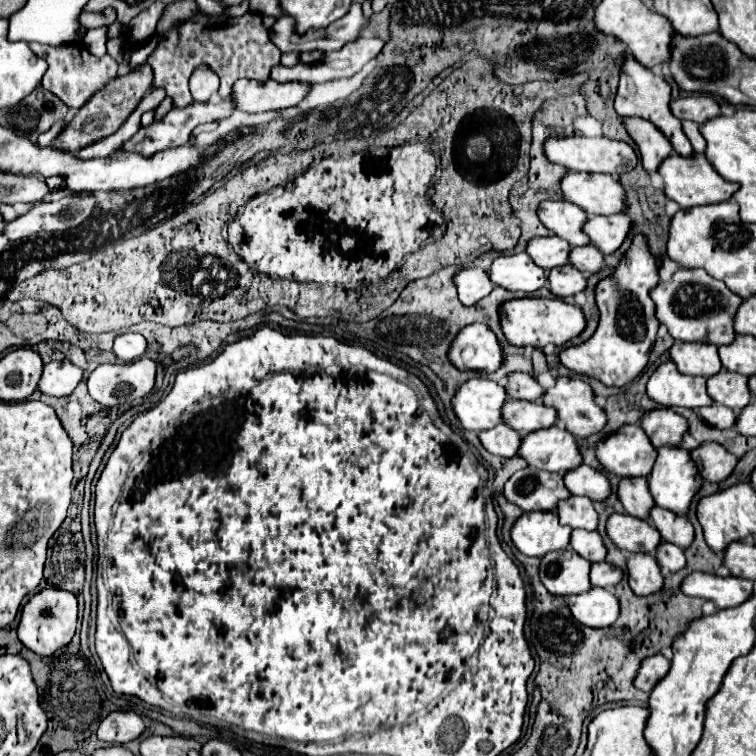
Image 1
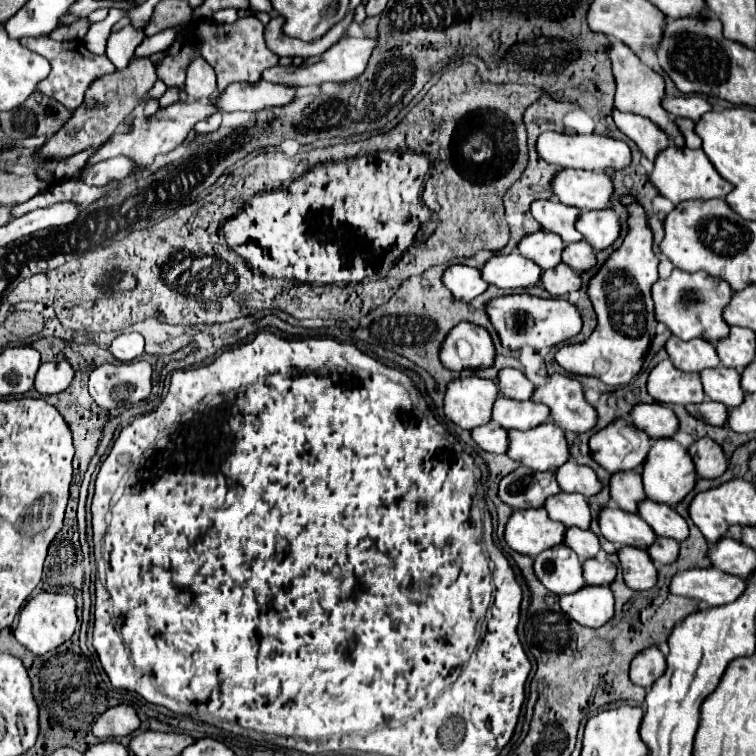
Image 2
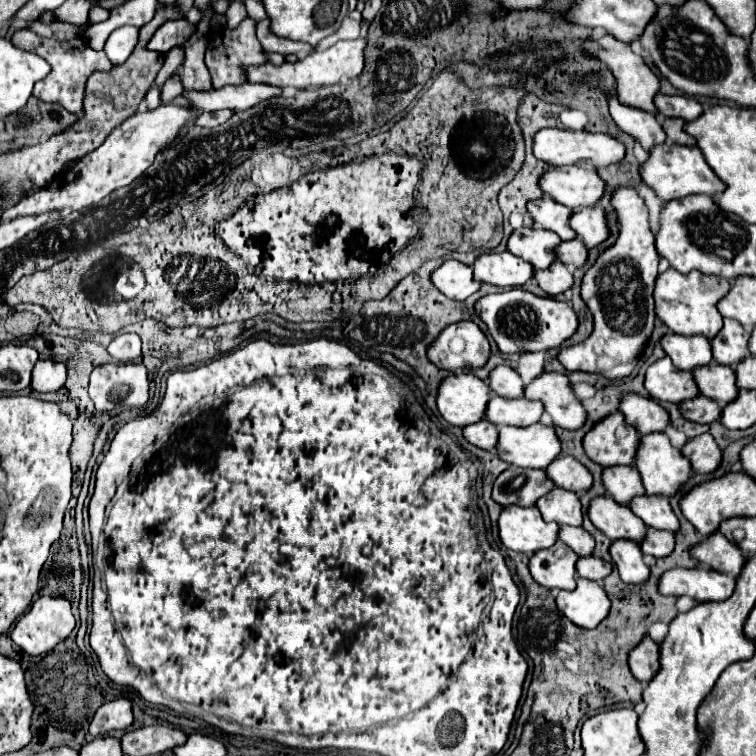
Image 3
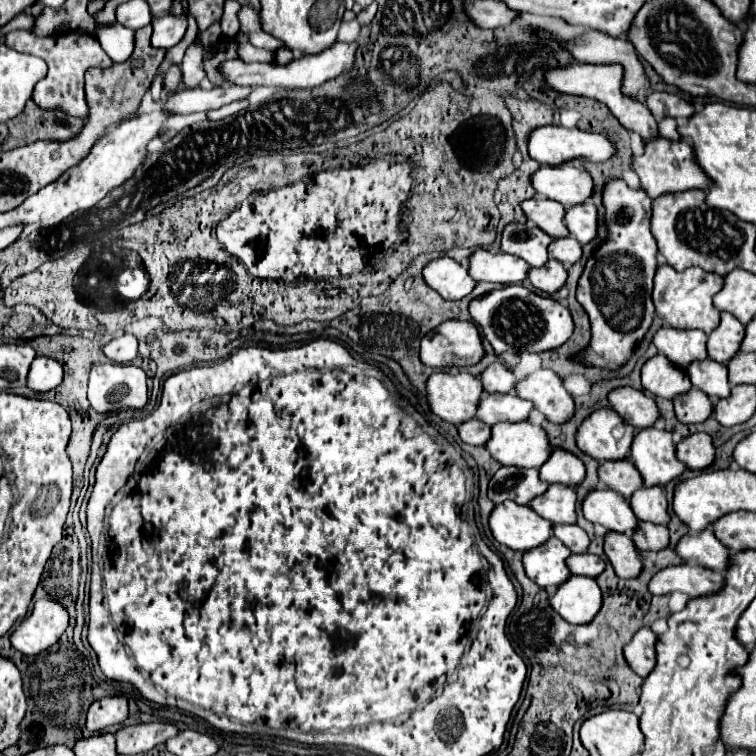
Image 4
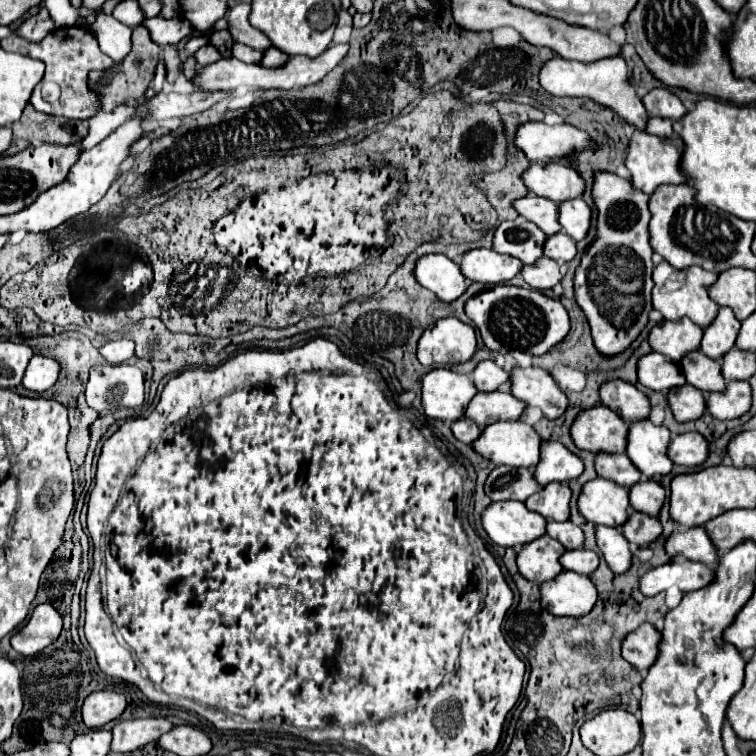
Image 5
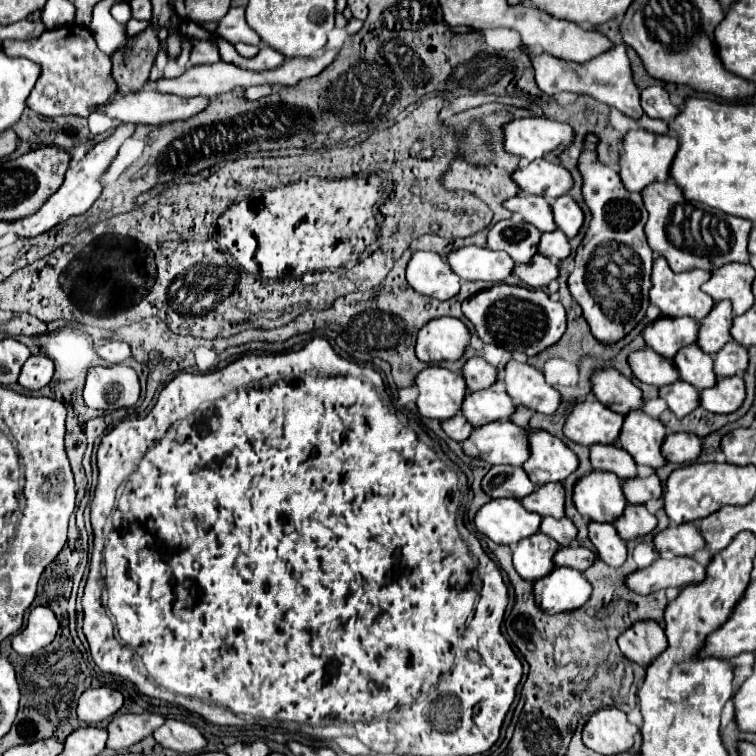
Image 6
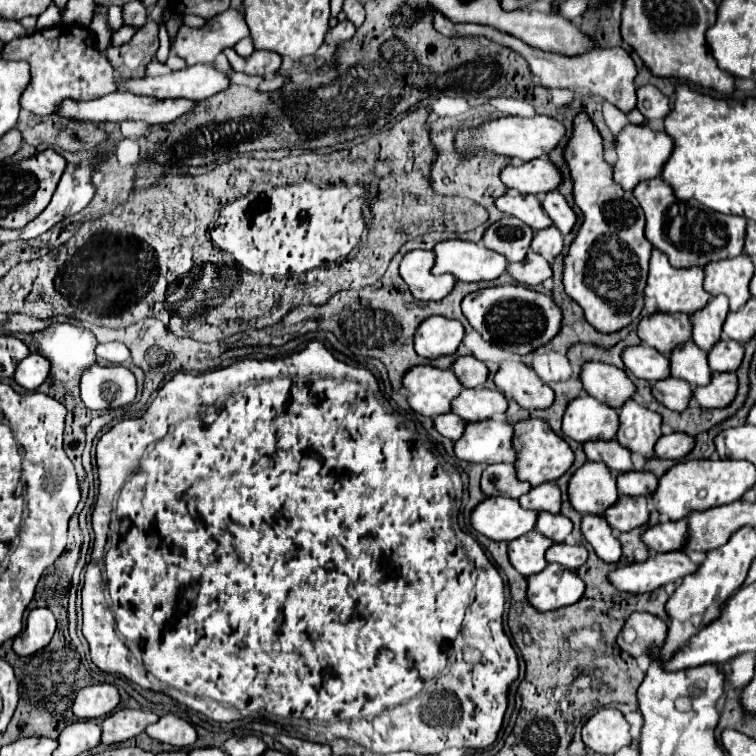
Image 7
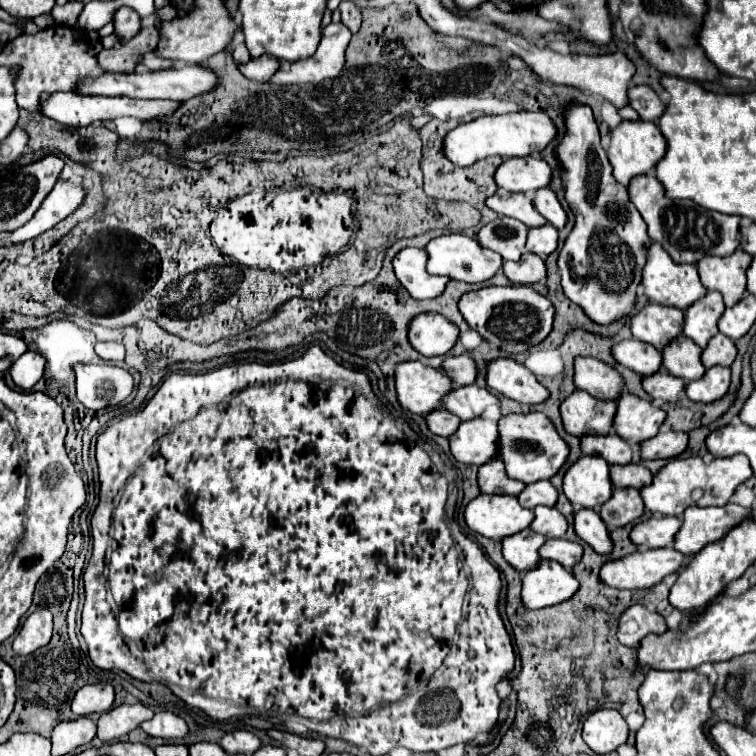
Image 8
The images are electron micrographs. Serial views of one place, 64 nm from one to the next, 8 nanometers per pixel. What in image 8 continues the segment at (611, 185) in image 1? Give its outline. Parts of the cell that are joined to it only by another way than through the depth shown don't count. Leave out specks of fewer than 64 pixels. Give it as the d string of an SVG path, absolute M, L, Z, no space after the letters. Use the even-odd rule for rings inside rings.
M542 156L506 158L496 170L496 184L508 192L536 192L550 186L552 168Z

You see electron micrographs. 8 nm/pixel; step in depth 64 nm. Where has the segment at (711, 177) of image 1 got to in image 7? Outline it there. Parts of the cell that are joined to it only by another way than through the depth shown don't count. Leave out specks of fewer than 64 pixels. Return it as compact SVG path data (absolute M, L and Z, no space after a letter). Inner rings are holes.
M648 124L644 126L626 126L618 138L616 138L616 154L618 154L618 162L614 166L614 180L628 192L632 192L640 182L644 180L652 180L658 178L662 174L664 164L668 162L670 154L672 154L674 142L666 132L656 132L652 130Z

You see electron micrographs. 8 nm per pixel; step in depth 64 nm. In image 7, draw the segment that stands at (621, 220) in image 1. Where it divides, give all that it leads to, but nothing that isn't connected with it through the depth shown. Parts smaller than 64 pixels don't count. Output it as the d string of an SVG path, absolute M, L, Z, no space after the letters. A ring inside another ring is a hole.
M548 192L546 198L542 200L542 204L544 204L544 210L548 212L548 216L552 218L554 226L562 234L570 234L576 224L576 212L566 202L566 198L560 192Z

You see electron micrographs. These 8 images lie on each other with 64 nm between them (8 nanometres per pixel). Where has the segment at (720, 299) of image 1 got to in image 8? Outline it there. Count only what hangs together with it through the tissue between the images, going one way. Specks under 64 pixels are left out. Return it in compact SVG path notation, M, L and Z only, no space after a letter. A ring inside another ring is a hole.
M652 244L648 250L648 262L644 266L644 294L648 300L660 304L660 306L674 306L680 310L688 310L694 302L704 298L706 290L700 282L698 270L692 264L674 264L668 252L660 244Z

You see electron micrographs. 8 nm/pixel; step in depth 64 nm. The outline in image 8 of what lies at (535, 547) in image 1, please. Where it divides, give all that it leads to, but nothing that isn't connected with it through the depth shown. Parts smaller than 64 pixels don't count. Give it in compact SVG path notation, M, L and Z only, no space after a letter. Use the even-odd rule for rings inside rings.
M480 494L466 506L464 518L470 530L486 538L502 540L530 528L534 512L520 508L518 500L512 496Z

